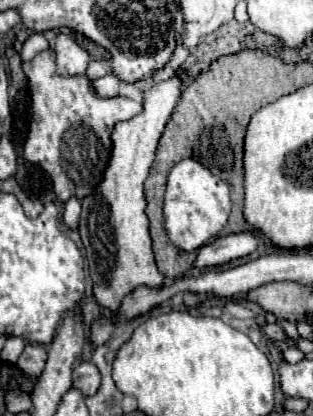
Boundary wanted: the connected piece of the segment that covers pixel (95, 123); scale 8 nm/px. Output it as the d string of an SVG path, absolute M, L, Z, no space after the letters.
M53 50L49 54L37 54L33 62L23 64L23 70L29 80L33 108L33 120L25 140L25 160L39 164L49 174L59 202L67 202L71 196L83 198L91 194L107 166L115 122L139 114L141 104L123 96L97 98L87 76L77 76L77 82L57 76Z

